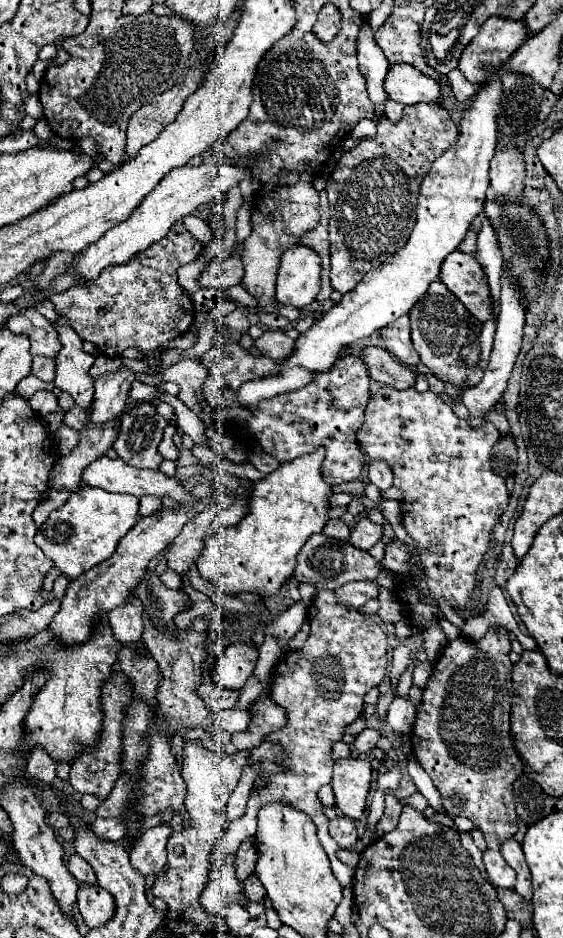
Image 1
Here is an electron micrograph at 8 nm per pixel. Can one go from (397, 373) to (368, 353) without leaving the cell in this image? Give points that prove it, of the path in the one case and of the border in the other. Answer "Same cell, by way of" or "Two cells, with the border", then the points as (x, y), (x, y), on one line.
Same cell, by way of (395, 370)

